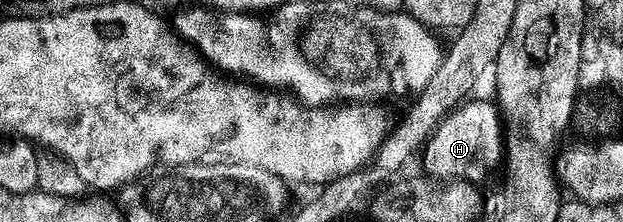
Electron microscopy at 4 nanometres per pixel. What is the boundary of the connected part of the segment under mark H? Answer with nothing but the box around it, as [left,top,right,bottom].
[420,100,503,184]

